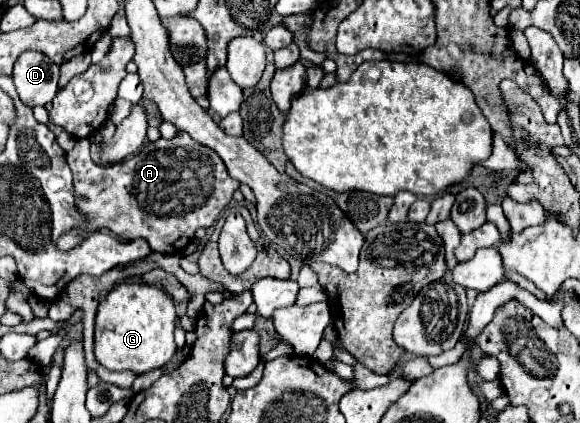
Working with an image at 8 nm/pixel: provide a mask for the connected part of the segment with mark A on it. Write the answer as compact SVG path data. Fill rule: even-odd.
M179 131L173 139L159 139L125 159L123 163L111 165L111 167L101 167L95 165L89 159L89 139L79 139L75 147L67 153L67 163L73 171L73 185L75 185L75 195L77 195L77 207L87 213L89 217L89 227L87 229L111 229L117 237L121 239L137 239L143 237L147 239L149 247L159 253L181 253L195 237L195 231L199 227L209 229L219 213L229 205L233 193L239 189L239 181L235 181L229 173L227 167L223 165L221 157L207 149L205 145L199 145L187 133Z

